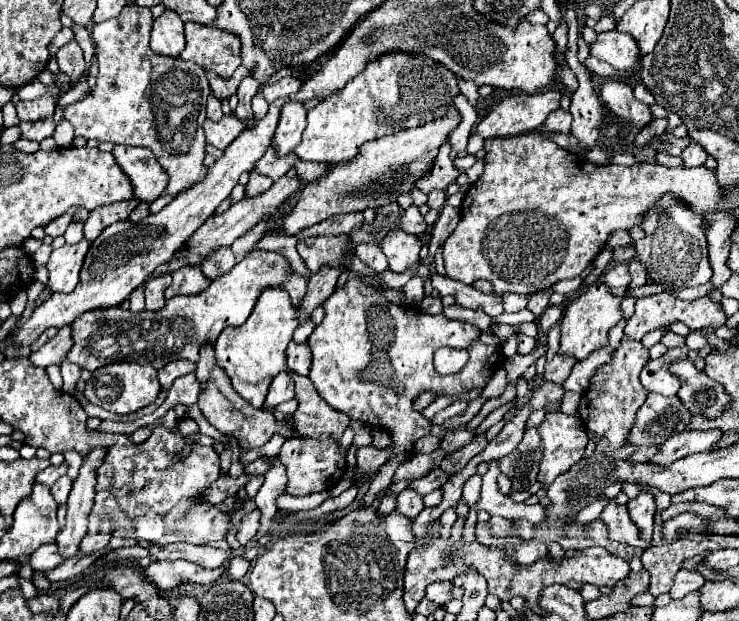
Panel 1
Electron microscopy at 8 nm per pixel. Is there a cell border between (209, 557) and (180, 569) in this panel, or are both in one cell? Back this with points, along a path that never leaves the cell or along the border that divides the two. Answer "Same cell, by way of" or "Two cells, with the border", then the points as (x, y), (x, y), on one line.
Two cells, with the border (153, 560), (188, 560), (189, 562), (194, 562), (195, 564), (198, 564), (199, 566), (204, 566), (205, 568), (225, 568)

